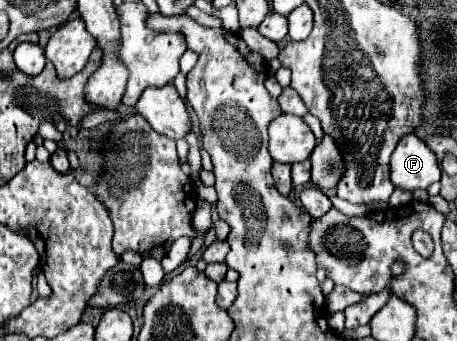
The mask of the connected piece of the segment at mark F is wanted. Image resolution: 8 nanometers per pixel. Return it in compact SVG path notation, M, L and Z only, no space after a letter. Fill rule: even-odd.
M415 134L399 140L391 156L391 182L405 190L427 188L441 178L435 154Z

